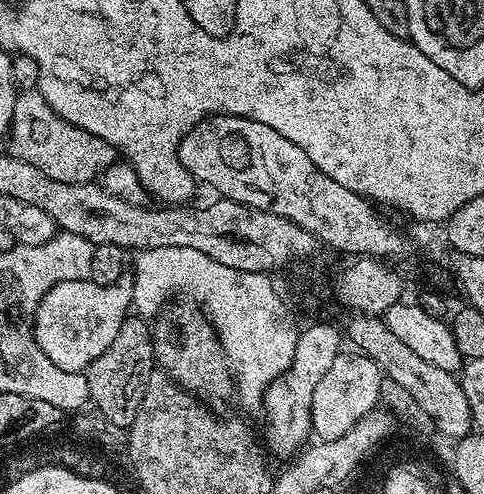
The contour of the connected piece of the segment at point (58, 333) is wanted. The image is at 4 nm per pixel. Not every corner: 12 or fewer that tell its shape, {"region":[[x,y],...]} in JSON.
{"region":[[133,280],[62,283],[42,297],[36,341],[83,372],[129,318]]}

